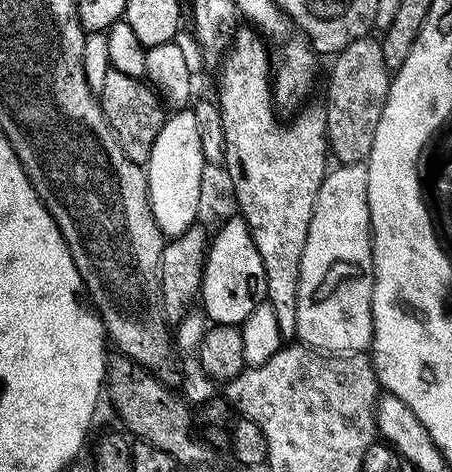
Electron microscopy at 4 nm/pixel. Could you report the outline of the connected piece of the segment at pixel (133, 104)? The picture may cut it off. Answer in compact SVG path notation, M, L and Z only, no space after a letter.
M110 68L105 74L103 88L97 94L97 99L126 156L135 164L146 165L152 154L153 143L156 142L167 117L160 97L138 77L121 74Z

